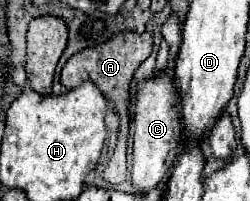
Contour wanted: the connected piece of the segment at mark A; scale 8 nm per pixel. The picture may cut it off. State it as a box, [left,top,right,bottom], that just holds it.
[61,30,153,184]

